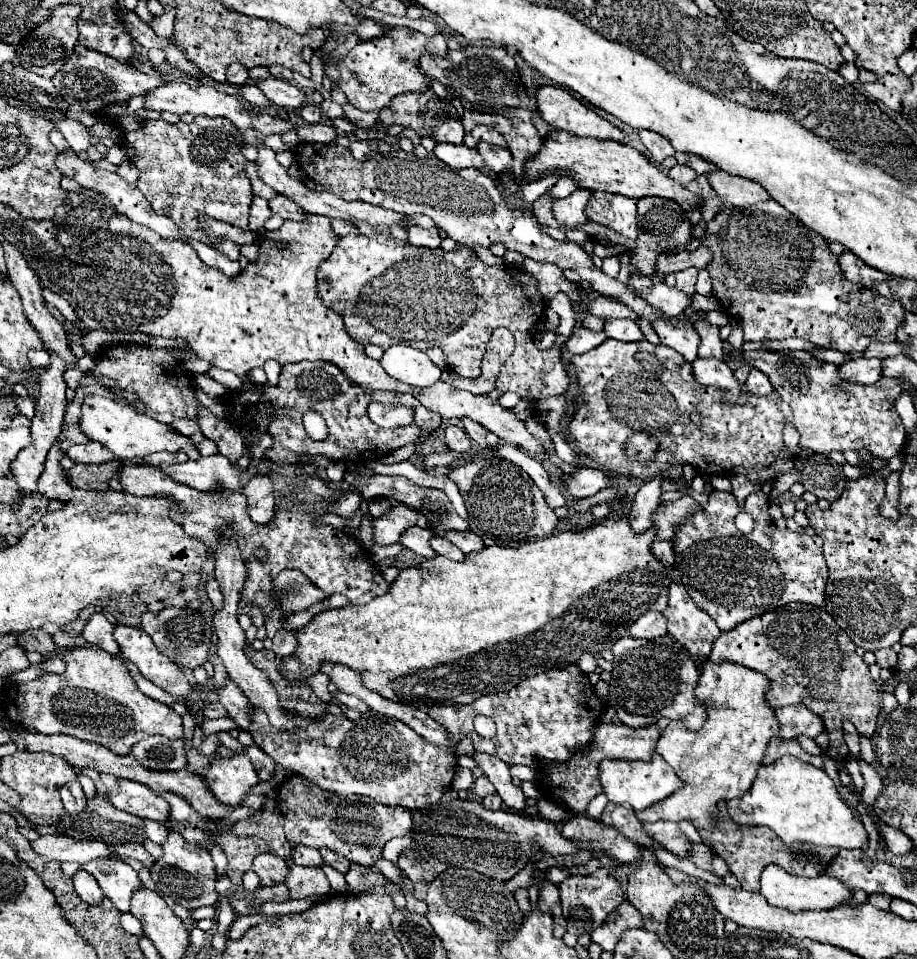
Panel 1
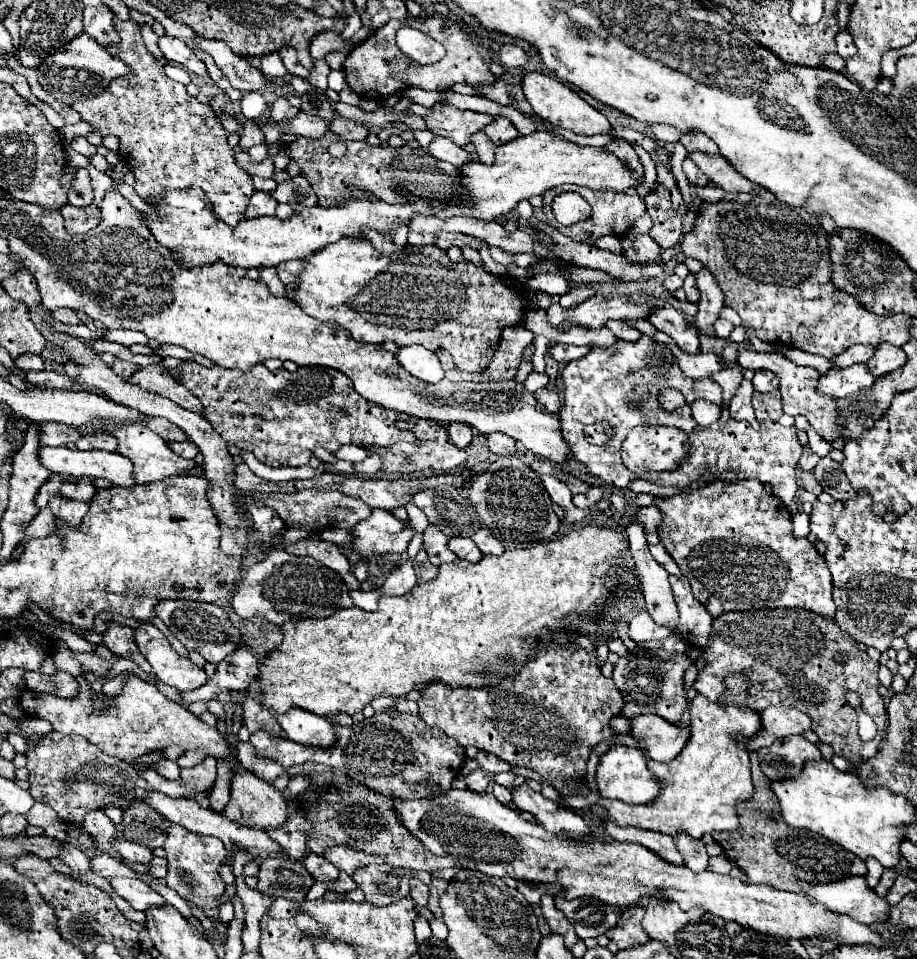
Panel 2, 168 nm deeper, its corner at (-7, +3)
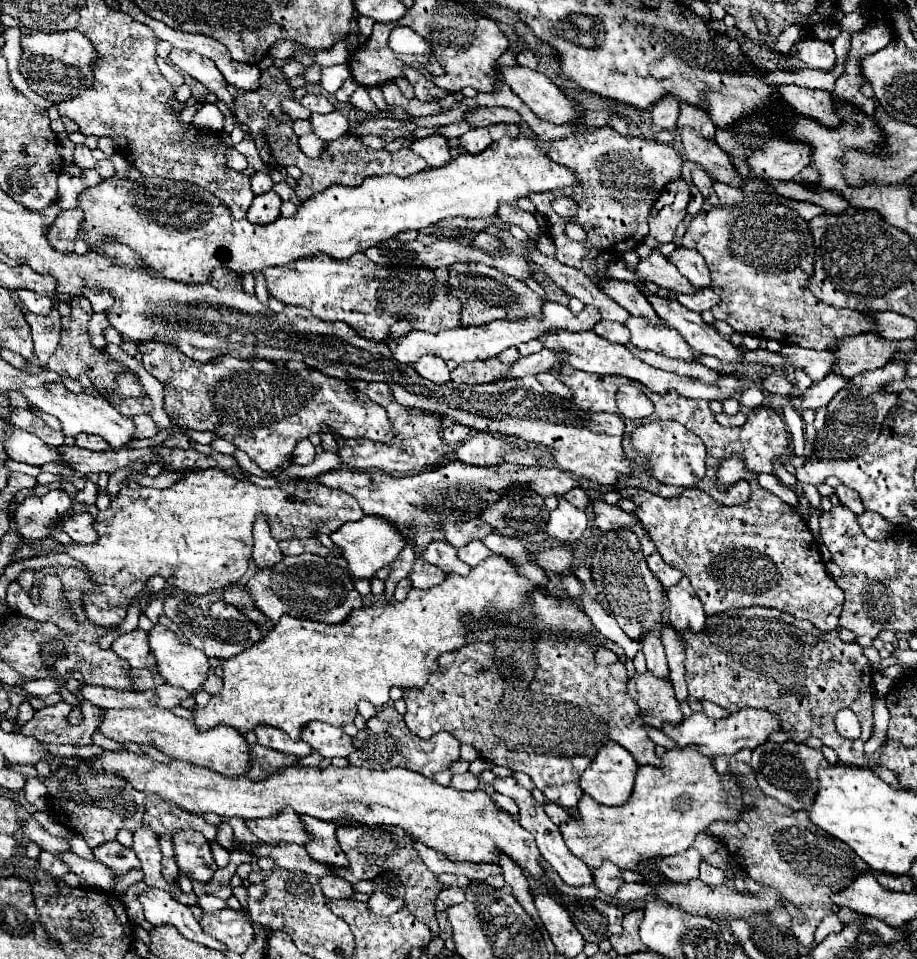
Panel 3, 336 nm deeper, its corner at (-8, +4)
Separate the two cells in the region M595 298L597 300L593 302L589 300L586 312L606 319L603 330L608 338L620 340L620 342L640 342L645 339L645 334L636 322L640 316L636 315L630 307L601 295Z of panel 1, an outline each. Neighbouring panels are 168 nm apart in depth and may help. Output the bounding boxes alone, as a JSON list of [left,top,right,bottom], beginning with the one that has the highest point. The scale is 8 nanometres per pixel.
[[586,295,640,321],[603,319,645,342]]

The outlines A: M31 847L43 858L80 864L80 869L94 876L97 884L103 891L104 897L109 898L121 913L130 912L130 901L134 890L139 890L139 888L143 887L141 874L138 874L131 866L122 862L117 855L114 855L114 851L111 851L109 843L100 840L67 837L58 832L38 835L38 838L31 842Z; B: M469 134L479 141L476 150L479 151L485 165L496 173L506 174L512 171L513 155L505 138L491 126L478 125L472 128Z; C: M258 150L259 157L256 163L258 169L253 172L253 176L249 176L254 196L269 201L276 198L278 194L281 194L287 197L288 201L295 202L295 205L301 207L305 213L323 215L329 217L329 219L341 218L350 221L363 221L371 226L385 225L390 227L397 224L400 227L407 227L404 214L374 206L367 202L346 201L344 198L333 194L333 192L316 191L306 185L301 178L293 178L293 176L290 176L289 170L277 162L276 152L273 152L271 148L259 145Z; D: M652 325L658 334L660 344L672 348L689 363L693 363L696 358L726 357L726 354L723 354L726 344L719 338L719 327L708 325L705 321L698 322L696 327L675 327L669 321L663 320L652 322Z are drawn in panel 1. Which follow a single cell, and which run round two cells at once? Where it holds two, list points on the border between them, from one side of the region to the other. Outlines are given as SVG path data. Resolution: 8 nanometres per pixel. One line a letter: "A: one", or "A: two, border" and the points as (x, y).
A: two, border (113, 855), (88, 859), (81, 865)
B: two, border (479, 141), (483, 140), (507, 148)
C: two, border (257, 170), (258, 175), (278, 193)
D: two, border (695, 327), (694, 329), (699, 336), (697, 346), (698, 357)

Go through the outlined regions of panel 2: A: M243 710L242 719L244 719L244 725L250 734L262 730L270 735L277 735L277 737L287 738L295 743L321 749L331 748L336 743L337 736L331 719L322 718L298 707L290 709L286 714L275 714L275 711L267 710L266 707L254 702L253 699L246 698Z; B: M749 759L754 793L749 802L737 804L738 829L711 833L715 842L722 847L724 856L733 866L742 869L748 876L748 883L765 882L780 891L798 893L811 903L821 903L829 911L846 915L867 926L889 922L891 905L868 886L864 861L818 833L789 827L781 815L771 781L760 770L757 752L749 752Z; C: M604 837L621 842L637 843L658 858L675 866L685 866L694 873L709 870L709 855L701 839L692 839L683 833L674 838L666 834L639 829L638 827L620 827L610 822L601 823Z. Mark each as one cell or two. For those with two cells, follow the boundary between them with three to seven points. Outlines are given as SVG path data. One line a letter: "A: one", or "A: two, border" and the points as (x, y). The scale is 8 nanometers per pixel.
A: two, border (271, 711), (279, 724), (287, 737)
B: two, border (864, 876), (850, 875), (827, 883), (799, 881), (797, 884), (814, 901)
C: two, border (674, 838), (676, 848), (680, 852), (685, 865)

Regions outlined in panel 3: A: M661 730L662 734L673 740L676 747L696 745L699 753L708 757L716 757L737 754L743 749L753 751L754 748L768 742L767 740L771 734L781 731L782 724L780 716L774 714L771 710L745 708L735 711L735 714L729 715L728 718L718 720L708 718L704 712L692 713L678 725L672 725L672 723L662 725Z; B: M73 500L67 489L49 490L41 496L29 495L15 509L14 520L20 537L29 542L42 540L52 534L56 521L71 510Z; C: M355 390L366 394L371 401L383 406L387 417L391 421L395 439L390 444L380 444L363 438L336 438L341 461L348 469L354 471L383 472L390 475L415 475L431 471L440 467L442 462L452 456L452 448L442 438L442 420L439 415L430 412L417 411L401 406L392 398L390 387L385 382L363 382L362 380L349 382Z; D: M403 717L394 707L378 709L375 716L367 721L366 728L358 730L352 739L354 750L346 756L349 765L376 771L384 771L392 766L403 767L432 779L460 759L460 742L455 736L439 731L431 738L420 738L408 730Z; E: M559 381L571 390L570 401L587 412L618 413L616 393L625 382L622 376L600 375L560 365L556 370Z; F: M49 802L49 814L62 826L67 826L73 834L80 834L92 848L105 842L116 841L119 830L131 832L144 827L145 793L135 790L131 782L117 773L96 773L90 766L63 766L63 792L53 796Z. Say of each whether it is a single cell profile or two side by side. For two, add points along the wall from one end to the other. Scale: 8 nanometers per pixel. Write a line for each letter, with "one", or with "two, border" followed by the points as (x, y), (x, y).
A: one
B: one
C: one
D: one
E: one
F: one

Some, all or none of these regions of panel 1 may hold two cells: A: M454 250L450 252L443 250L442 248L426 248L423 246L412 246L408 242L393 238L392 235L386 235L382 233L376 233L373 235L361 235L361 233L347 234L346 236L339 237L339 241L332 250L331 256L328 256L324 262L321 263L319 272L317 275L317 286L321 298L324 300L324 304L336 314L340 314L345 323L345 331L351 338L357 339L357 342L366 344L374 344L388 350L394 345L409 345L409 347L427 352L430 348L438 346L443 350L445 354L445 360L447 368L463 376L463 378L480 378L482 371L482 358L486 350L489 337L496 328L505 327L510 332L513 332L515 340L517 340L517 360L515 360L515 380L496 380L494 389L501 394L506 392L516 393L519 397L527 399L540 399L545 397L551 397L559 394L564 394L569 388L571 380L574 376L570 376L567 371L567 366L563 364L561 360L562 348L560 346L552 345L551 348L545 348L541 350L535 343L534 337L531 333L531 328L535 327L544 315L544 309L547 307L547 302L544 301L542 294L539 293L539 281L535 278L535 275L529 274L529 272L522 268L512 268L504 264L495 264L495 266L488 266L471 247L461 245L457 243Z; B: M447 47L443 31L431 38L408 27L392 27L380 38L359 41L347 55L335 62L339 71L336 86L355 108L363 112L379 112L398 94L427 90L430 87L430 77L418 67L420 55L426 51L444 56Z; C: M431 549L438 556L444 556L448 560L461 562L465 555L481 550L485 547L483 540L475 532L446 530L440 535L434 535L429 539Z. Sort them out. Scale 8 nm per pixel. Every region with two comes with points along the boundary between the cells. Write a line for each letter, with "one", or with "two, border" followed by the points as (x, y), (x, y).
A: one
B: one
C: two, border (439, 537), (450, 541), (464, 555)

